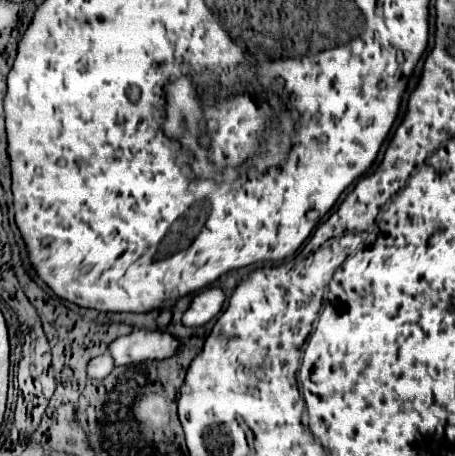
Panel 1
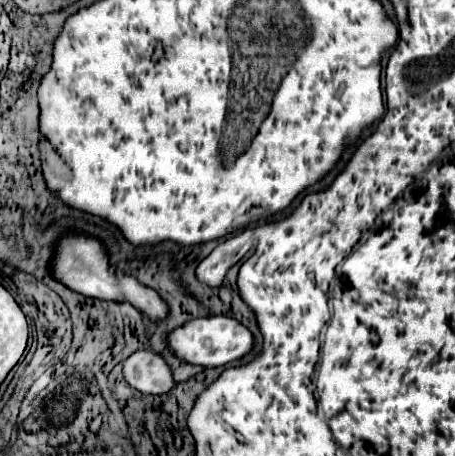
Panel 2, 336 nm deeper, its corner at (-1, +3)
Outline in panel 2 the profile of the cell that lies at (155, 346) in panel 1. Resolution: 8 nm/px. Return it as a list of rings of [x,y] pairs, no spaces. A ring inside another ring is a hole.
[[[201,317],[183,323],[167,335],[167,345],[173,349],[175,357],[201,367],[219,367],[241,359],[253,347],[253,335],[231,317]]]

